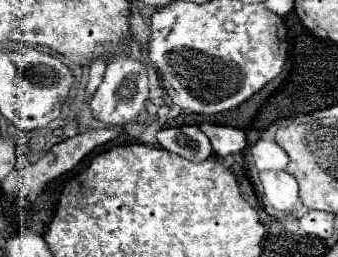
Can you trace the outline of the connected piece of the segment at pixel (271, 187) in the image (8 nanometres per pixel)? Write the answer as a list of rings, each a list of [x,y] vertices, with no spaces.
[[[264,171],[260,173],[264,195],[272,207],[280,211],[290,211],[298,203],[298,183],[286,171]]]

